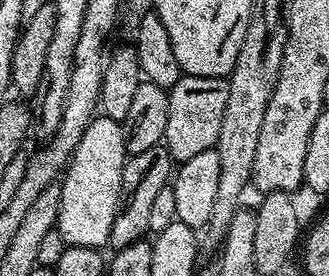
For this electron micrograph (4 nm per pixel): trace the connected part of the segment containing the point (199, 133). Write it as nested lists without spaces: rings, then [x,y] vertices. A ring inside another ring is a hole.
[[[182,74],[174,87],[168,88],[169,112],[163,146],[178,164],[186,163],[195,153],[212,151],[217,146],[223,113],[227,109],[229,85],[224,78]]]

